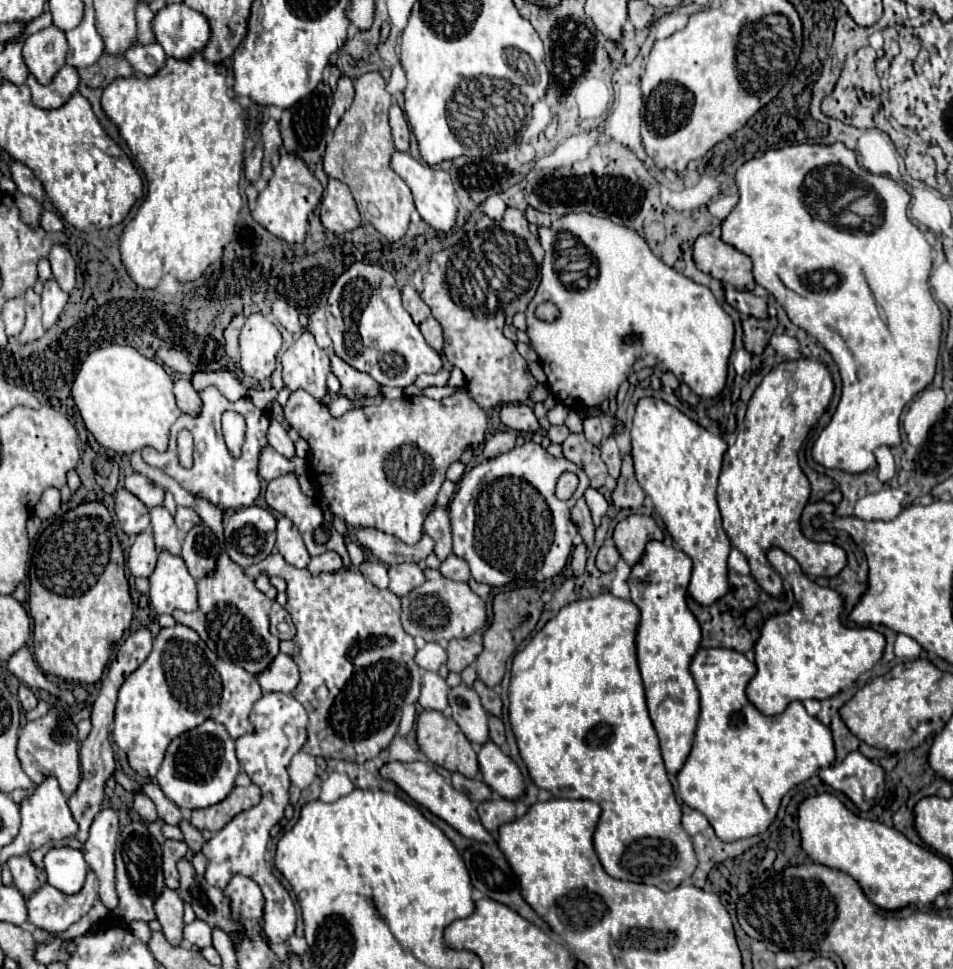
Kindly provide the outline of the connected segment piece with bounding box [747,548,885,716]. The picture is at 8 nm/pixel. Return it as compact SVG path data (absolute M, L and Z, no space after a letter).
M769 548L767 560L779 572L779 576L791 584L793 606L787 612L769 616L765 620L765 624L761 626L761 634L753 646L757 672L753 674L753 678L747 684L747 698L759 712L763 712L767 716L775 716L775 714L781 714L781 710L785 710L785 706L793 700L807 700L807 698L823 700L823 698L837 694L843 686L853 684L859 674L873 668L873 664L879 662L879 658L885 650L885 636L875 630L845 628L839 622L839 614L843 608L843 600L841 600L839 592L835 592L831 588L823 588L823 586L815 584L813 580L809 580L805 574L801 574L797 560L791 558L789 554L785 554L781 548Z

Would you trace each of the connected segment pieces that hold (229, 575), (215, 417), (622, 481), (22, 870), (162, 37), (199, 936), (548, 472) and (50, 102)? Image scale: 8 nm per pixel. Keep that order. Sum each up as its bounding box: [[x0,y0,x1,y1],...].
[[173,550,279,674],[141,386,269,508],[613,454,645,508],[7,856,47,896],[153,4,209,58],[183,918,211,948],[449,440,589,586],[25,66,79,108]]

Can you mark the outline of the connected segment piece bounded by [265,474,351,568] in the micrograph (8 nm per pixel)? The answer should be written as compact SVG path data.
M285 474L285 476L281 476L281 478L275 478L275 480L267 482L265 500L267 500L267 504L269 504L271 510L275 510L275 512L287 516L287 518L299 528L299 532L301 532L301 536L303 536L303 540L305 540L305 546L307 546L307 550L309 550L311 556L319 556L319 554L323 554L323 552L327 552L327 550L335 550L337 554L341 554L345 568L351 564L351 560L349 560L349 556L347 556L347 550L345 550L345 544L343 544L343 538L339 536L339 532L337 532L337 530L321 530L323 524L325 524L323 512L321 512L317 500L305 496L305 494L299 490L299 482L297 482L295 474Z

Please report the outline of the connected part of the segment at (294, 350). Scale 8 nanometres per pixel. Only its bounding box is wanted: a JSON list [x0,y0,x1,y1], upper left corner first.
[281,330,329,400]

